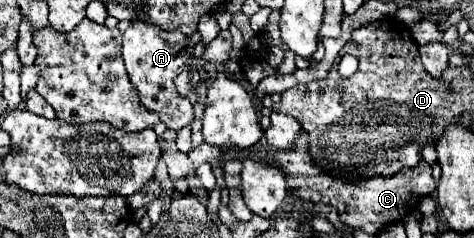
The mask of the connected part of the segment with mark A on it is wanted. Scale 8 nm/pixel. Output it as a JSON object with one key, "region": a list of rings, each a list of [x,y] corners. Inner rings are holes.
{"region":[[[134,22],[124,32],[122,58],[126,62],[128,78],[138,92],[138,100],[146,110],[156,112],[166,128],[172,130],[180,130],[194,120],[190,100],[180,96],[174,86],[174,78],[182,72],[186,60],[192,58],[192,52],[194,46],[190,44],[190,38],[178,30],[158,30],[146,22]]]}

